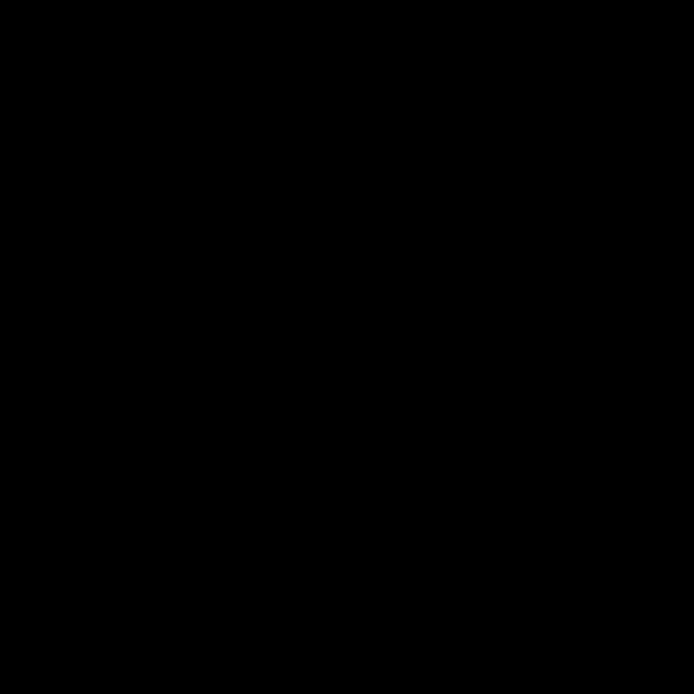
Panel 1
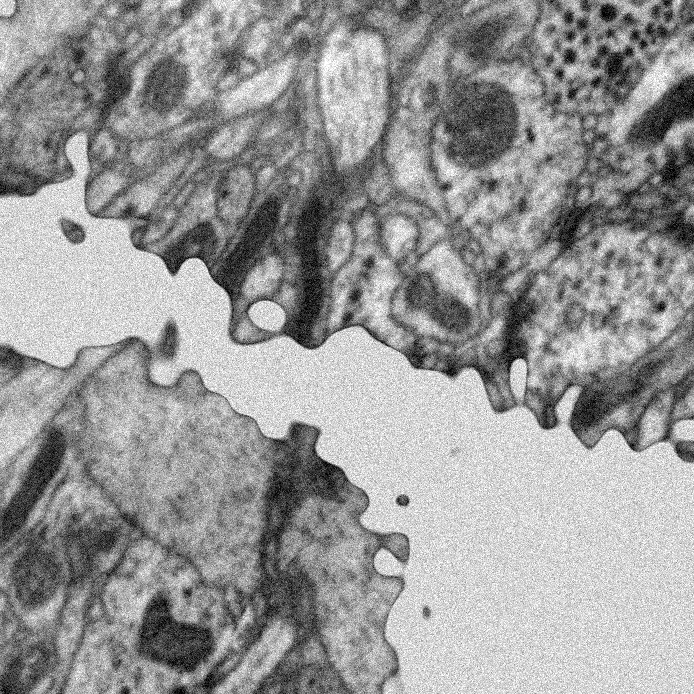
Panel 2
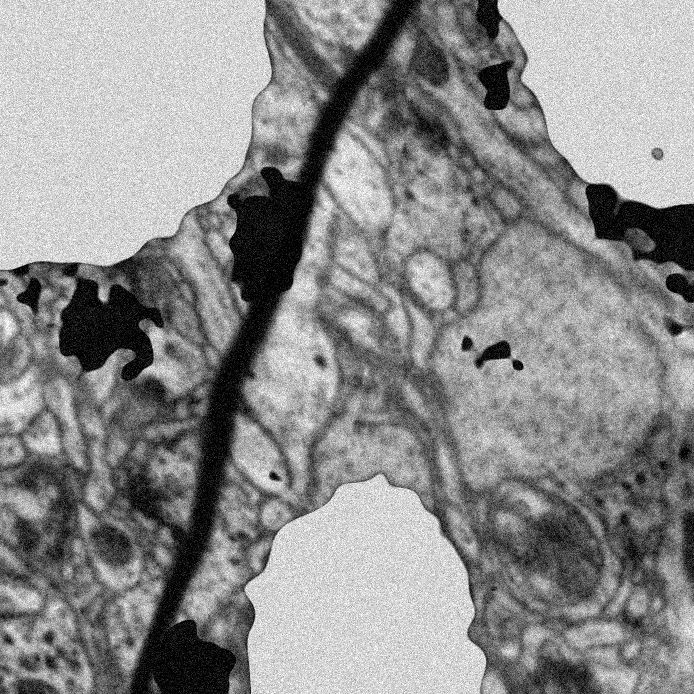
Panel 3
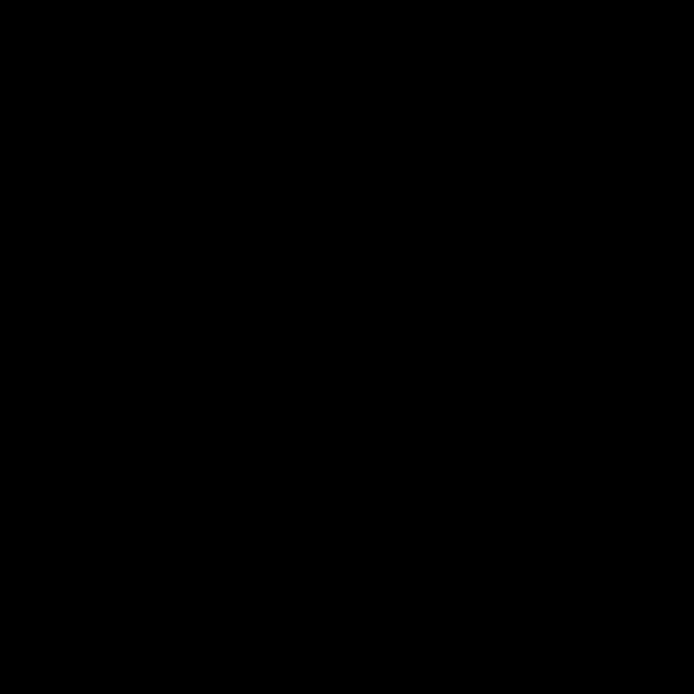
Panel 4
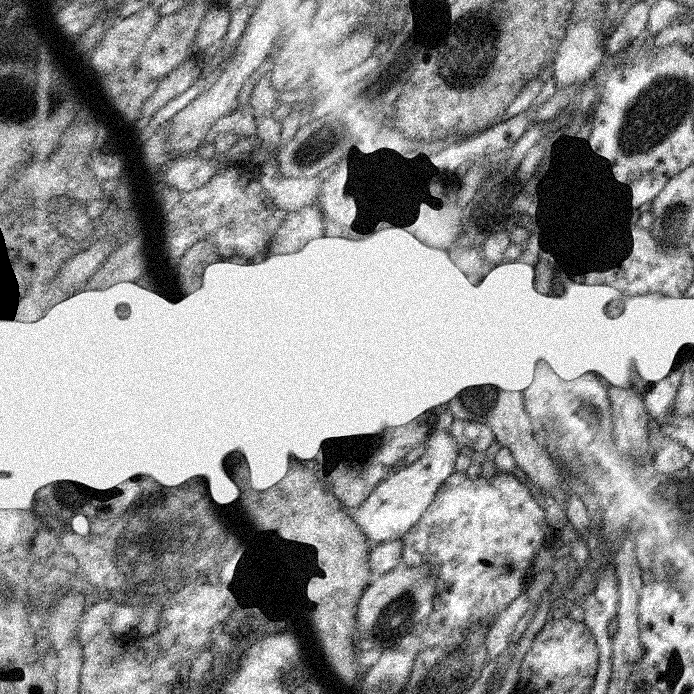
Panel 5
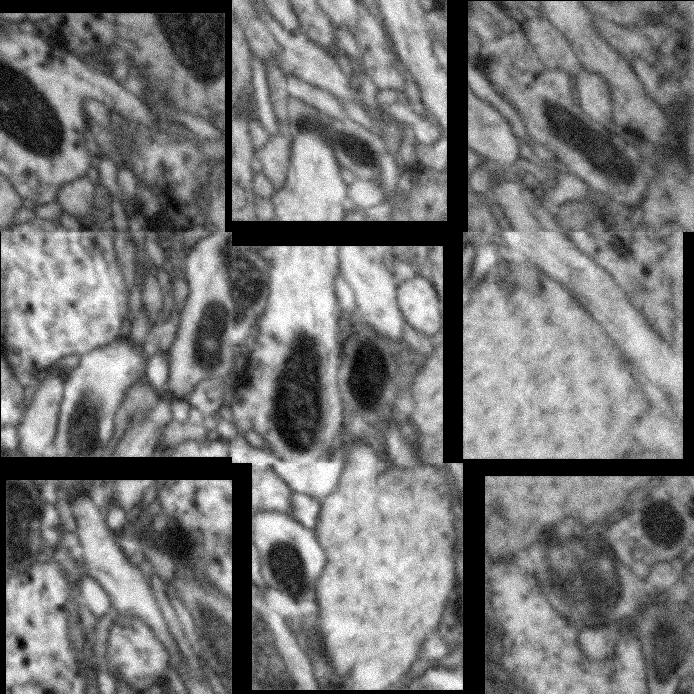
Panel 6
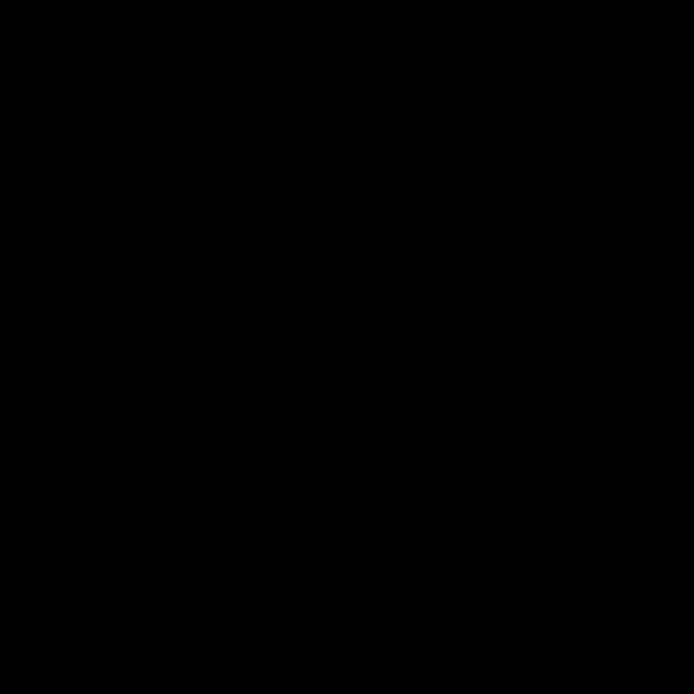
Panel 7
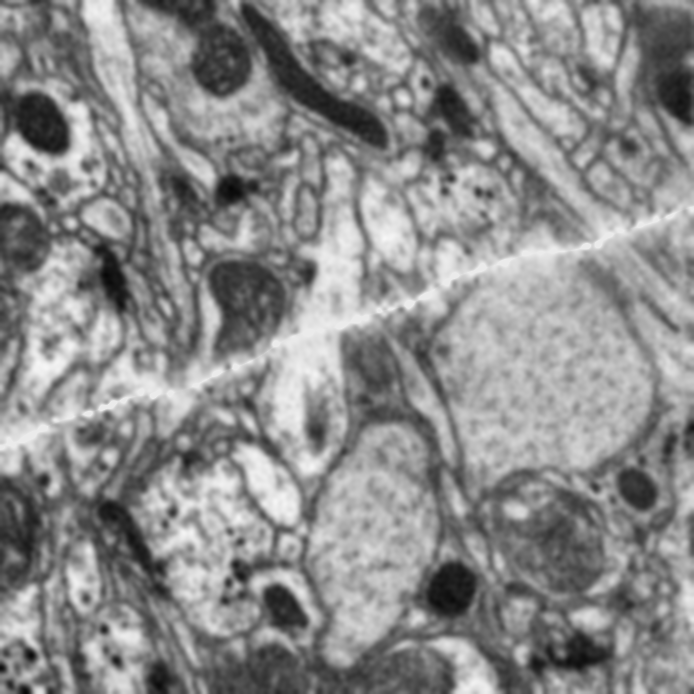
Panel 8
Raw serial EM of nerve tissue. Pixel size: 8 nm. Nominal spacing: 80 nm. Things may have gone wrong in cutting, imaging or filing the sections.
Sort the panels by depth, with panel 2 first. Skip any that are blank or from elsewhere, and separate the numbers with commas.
2, 6, 5, 8, 3

